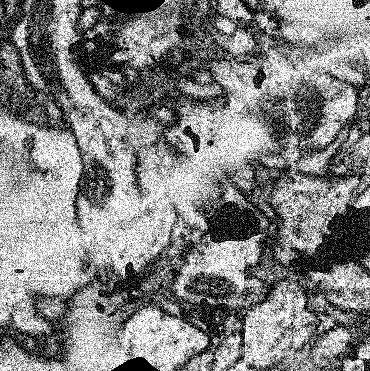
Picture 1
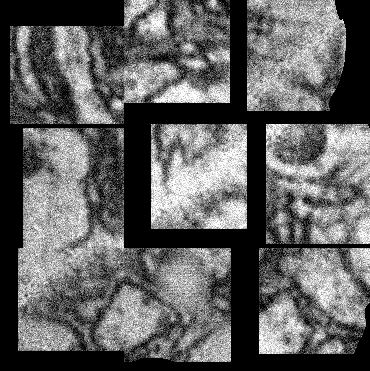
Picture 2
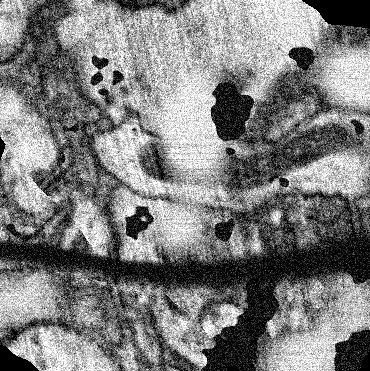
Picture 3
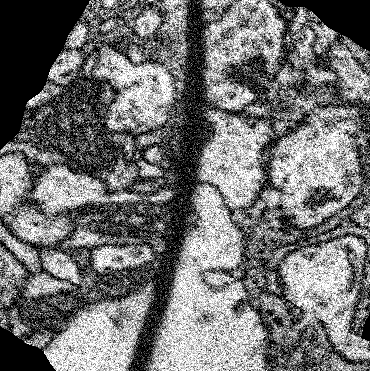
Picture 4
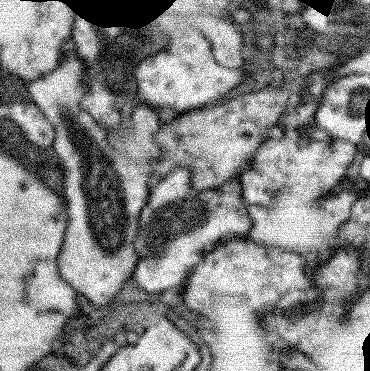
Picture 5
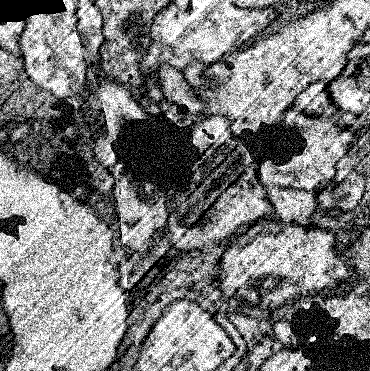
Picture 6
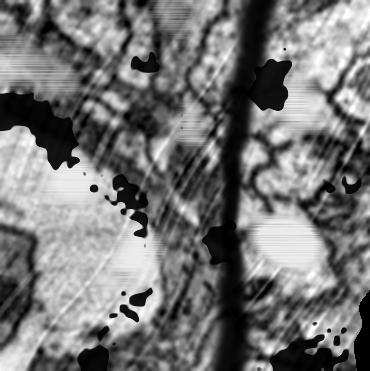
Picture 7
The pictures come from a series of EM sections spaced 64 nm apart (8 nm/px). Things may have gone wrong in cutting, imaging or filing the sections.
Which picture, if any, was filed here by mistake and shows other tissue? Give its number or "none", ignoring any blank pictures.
none

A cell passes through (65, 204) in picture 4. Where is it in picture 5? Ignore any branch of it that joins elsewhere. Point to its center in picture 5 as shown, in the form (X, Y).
(106, 193)

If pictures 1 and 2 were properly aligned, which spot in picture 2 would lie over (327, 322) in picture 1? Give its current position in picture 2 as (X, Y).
(319, 331)

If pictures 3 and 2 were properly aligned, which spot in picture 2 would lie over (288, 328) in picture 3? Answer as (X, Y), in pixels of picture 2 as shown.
(269, 18)

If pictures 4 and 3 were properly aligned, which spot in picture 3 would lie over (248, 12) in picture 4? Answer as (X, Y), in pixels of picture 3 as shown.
(202, 342)

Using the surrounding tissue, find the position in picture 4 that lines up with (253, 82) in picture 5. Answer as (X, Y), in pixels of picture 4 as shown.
(175, 40)

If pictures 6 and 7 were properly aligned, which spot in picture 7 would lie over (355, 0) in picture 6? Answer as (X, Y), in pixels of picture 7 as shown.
(356, 9)

